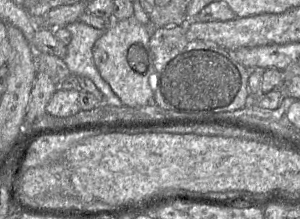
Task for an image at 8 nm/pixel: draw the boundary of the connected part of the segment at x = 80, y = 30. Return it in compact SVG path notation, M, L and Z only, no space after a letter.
M80 21L69 23L65 28L71 33L72 37L67 45L67 54L63 59L70 74L92 80L103 94L105 104L116 107L122 106L120 98L101 77L93 59L93 46L103 35L104 30L96 29Z

